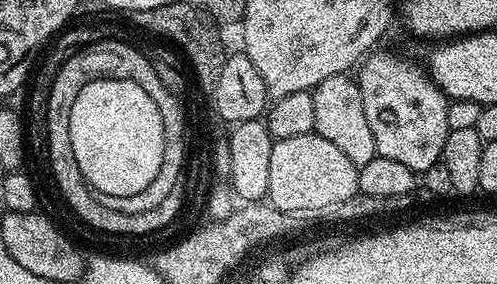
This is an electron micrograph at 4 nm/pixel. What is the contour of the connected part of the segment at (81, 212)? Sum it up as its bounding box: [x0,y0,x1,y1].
[47,145,185,237]

